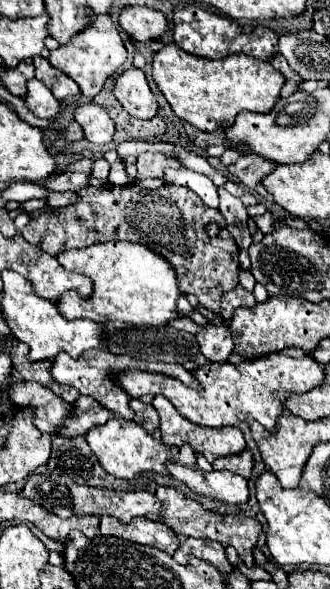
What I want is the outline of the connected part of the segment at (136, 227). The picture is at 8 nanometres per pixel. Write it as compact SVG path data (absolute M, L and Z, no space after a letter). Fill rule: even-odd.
M164 184L148 194L134 192L132 186L120 188L82 188L80 200L66 208L46 210L42 216L32 218L22 230L24 240L40 250L58 256L60 252L74 248L88 248L98 242L126 240L144 244L154 252L168 258L176 268L178 286L184 294L194 294L200 304L218 314L220 298L238 286L238 246L232 234L224 228L224 216L202 202L202 198L186 186ZM214 220L220 226L218 238L208 238L204 226Z

